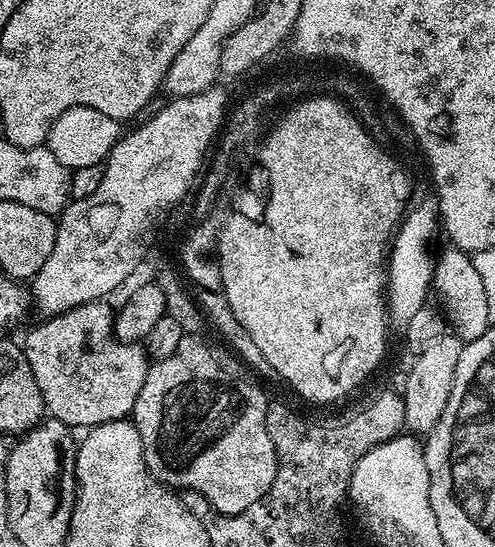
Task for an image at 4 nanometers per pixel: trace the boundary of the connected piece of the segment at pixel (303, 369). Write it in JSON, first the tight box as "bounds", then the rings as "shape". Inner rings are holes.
{"bounds":[218,94,407,403],"shape":[[[316,94],[314,97],[300,98],[298,102],[291,107],[273,126],[262,136],[261,146],[263,145],[263,163],[267,166],[267,200],[263,203],[263,212],[260,213],[259,219],[250,219],[247,215],[235,215],[232,219],[224,218],[219,227],[218,242],[218,260],[221,271],[221,281],[223,287],[221,294],[229,301],[229,309],[233,309],[233,317],[237,317],[237,321],[241,325],[241,329],[245,329],[245,333],[249,333],[249,337],[253,341],[253,345],[257,345],[257,349],[261,349],[261,357],[265,357],[265,361],[269,361],[272,372],[277,376],[280,375],[297,394],[303,399],[312,399],[315,403],[331,403],[334,399],[339,399],[342,395],[350,393],[354,387],[359,387],[371,374],[375,371],[375,366],[383,359],[383,354],[387,351],[387,331],[389,332],[389,320],[387,317],[387,300],[385,298],[385,288],[387,286],[387,276],[389,274],[389,248],[393,242],[393,236],[401,222],[401,216],[404,214],[405,206],[403,202],[407,199],[407,175],[399,168],[399,163],[387,151],[382,151],[380,144],[377,142],[375,135],[361,122],[359,115],[346,102],[340,101],[338,98],[332,97],[330,94]]]}

